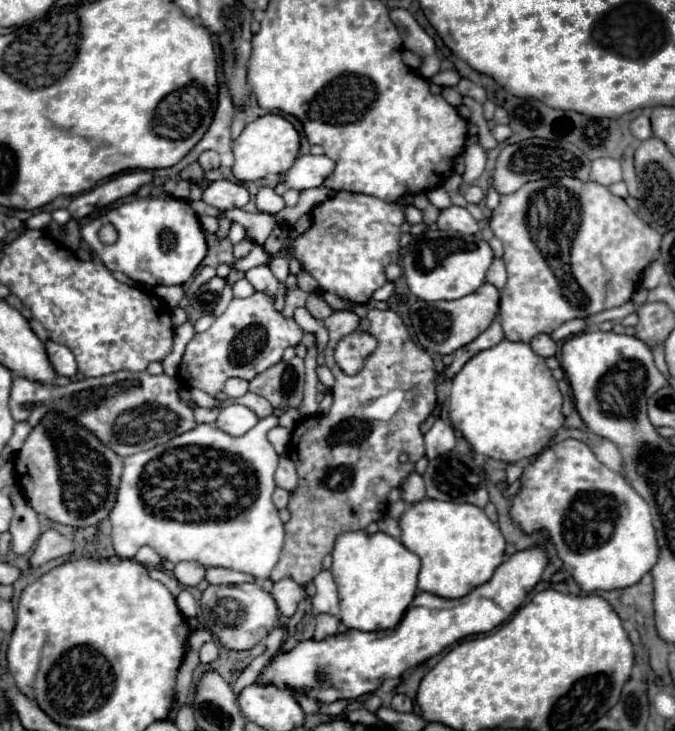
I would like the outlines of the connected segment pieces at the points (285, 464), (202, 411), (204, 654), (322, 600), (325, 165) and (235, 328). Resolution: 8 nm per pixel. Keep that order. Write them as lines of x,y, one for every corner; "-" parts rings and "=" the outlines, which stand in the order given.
280,456
280,466
276,470
276,484
284,490
294,490
298,486
298,472
290,458
=
194,408
194,416
198,422
206,422
206,424
214,424
218,418
218,410
216,408
=
212,642
202,644
202,648
200,648
200,662
208,664
208,662
212,662
216,656
218,656
218,644
212,644
=
322,570
314,580
316,594
312,598
312,612
328,612
328,614
338,614
338,586
334,582
334,576
330,570
=
298,156
294,166
286,172
284,182
294,190
308,190
322,186
328,176
332,176
336,164
328,156
=
254,292
248,298
232,298
226,312
218,316
206,332
196,334
188,342
178,368
178,380
184,388
200,388
214,396
222,390
224,380
238,376
250,382
264,370
278,364
284,350
296,348
302,342
302,336
304,330
296,320
274,308
274,296

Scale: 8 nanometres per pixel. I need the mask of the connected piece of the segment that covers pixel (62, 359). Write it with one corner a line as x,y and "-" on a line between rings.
48,340
46,342
46,352
48,352
48,360
50,360
50,364
52,364
52,368
56,370
58,376
72,378
76,374
76,360
66,346

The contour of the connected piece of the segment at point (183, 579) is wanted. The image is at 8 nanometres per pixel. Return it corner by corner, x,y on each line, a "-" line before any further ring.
180,562
174,568
174,576
184,586
198,586
204,580
206,568
196,562

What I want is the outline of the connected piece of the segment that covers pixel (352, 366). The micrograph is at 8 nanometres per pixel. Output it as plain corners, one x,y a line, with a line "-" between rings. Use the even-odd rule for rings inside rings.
356,332
348,338
344,338
338,348
336,348
336,362
340,364
340,368
346,374
356,374
362,368
362,360
364,356
372,354
372,350
376,348
376,340
374,336

